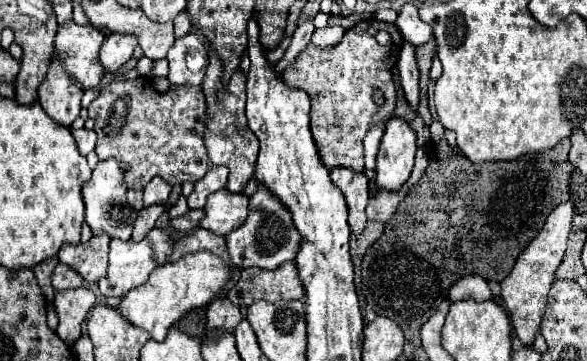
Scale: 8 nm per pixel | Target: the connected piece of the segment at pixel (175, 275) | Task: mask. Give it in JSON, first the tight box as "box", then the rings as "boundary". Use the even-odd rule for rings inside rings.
{"box":[117,250,231,342],"boundary":[[[199,250],[195,254],[179,258],[177,262],[157,266],[145,284],[133,288],[121,300],[121,306],[117,310],[135,326],[145,328],[153,340],[161,342],[165,340],[171,326],[177,320],[181,320],[187,312],[207,306],[211,300],[215,300],[219,292],[227,286],[229,278],[231,278],[231,266],[223,258],[211,254],[209,250]]]}

